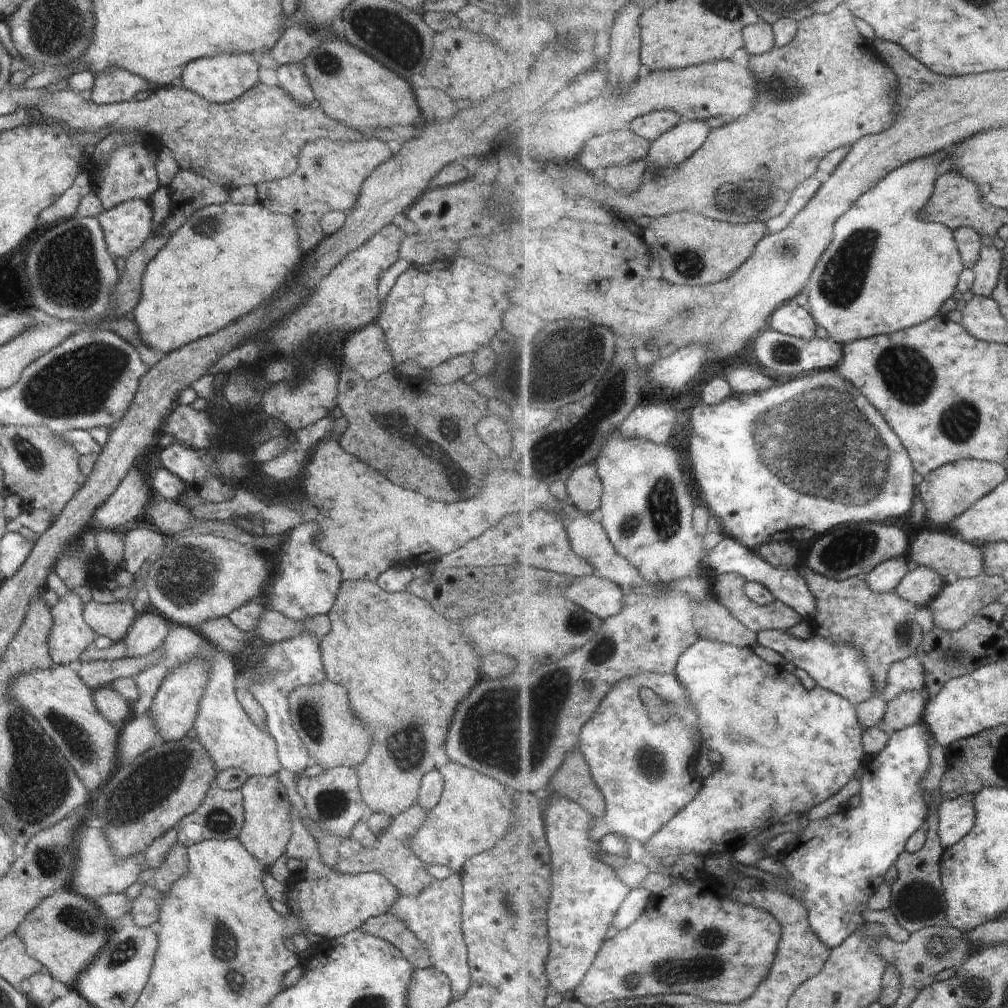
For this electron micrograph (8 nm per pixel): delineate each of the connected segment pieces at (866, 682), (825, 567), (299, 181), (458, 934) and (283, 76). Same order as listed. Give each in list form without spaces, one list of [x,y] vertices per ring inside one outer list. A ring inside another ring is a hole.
[[[763,630],[759,634],[759,644],[778,651],[785,656],[790,664],[803,668],[814,678],[822,688],[833,690],[853,701],[855,705],[872,698],[877,689],[877,681],[873,672],[850,645],[837,645],[831,639],[813,634],[809,639],[800,639],[790,635],[787,631]]]
[[[862,521],[862,524],[834,529],[828,535],[817,537],[816,541],[814,550],[811,550],[806,561],[808,566],[824,576],[838,580],[865,577],[887,560],[902,557],[902,554],[906,554],[906,550],[911,548],[912,543],[902,528],[890,523],[874,524],[874,521]]]
[[[373,136],[355,143],[328,139],[318,139],[314,142],[306,143],[301,148],[296,172],[283,179],[271,180],[255,185],[259,202],[262,203],[264,208],[270,209],[270,212],[290,215],[297,224],[301,251],[303,253],[311,253],[326,236],[321,227],[323,216],[328,211],[343,211],[346,208],[352,210],[357,203],[357,198],[365,180],[375,171],[375,168],[378,168],[378,165],[389,161],[392,156],[393,153],[387,143]]]
[[[453,872],[446,880],[434,879],[418,896],[399,894],[389,910],[394,913],[422,941],[429,952],[434,968],[448,977],[451,984],[451,1002],[460,998],[470,986],[467,946],[462,932],[461,904],[463,886],[461,876]]]
[[[302,62],[280,65],[276,70],[276,78],[279,86],[289,92],[290,96],[298,101],[298,104],[309,105],[314,102],[315,96],[310,88],[307,74],[303,70]]]

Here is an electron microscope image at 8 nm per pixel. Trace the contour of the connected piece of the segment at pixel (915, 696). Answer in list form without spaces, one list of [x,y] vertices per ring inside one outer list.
[[[906,691],[889,701],[885,720],[895,731],[924,723],[930,697],[926,692]]]

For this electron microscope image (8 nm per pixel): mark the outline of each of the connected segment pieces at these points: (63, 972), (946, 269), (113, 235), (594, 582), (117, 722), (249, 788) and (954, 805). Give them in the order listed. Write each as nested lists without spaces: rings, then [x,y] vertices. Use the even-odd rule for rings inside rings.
[[[64,888],[48,895],[33,908],[16,934],[23,938],[27,953],[34,960],[46,966],[57,981],[73,989],[78,975],[109,941],[113,931],[108,921],[93,901],[70,888]]]
[[[952,149],[920,157],[893,170],[862,195],[837,222],[834,242],[818,263],[807,293],[817,323],[826,328],[840,344],[847,346],[858,339],[894,334],[922,324],[933,319],[950,298],[960,295],[959,284],[966,265],[955,231],[939,222],[920,220],[920,210],[930,202],[937,190],[944,160],[952,158],[956,152],[956,149]]]
[[[132,199],[105,209],[96,216],[104,233],[108,252],[126,258],[152,234],[153,208],[150,201]]]
[[[584,576],[566,590],[566,596],[605,621],[624,610],[626,594],[617,582],[606,577]]]
[[[110,686],[93,690],[92,698],[100,714],[119,730],[133,718],[130,702]]]
[[[276,775],[248,777],[240,792],[243,796],[245,821],[238,838],[244,848],[269,869],[282,854],[285,854],[293,833],[290,799]]]
[[[970,796],[944,800],[939,810],[939,833],[941,841],[948,850],[956,846],[977,826],[977,808]]]

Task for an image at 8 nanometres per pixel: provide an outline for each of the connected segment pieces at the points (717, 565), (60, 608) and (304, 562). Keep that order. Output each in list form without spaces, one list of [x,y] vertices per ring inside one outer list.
[[[726,536],[719,545],[711,550],[709,565],[711,566],[712,578],[720,576],[722,573],[736,572],[745,576],[749,581],[762,583],[765,587],[770,588],[778,601],[795,608],[806,621],[810,621],[817,613],[817,598],[800,570],[774,566],[764,560],[758,551],[748,548],[734,537]]]
[[[74,592],[51,608],[53,627],[48,646],[54,665],[77,665],[82,653],[94,643],[95,632],[83,617],[85,604]]]
[[[302,523],[289,531],[284,552],[277,558],[278,572],[268,580],[272,582],[268,601],[273,610],[295,621],[330,612],[344,581],[338,563],[315,545],[318,531],[316,523]]]

